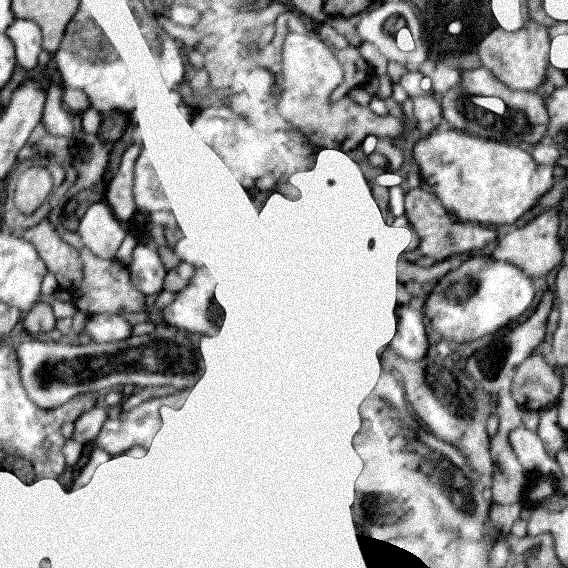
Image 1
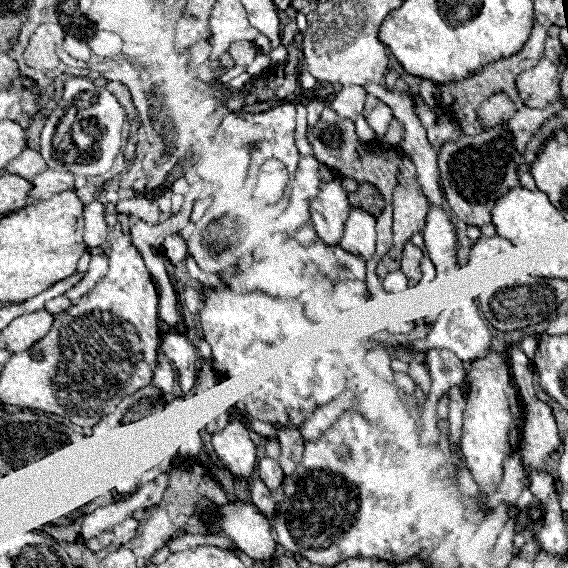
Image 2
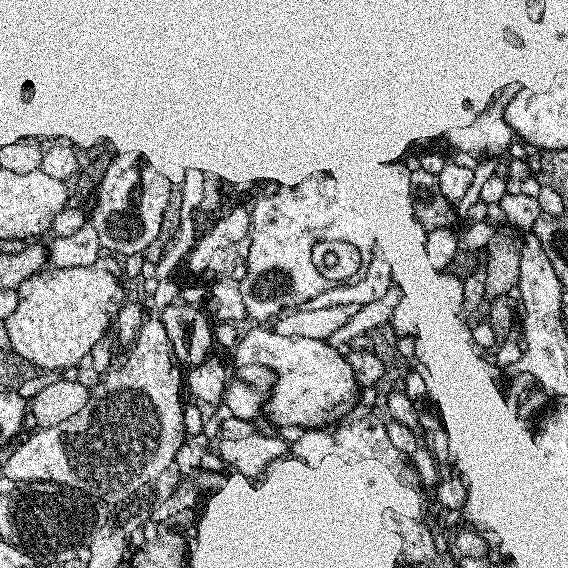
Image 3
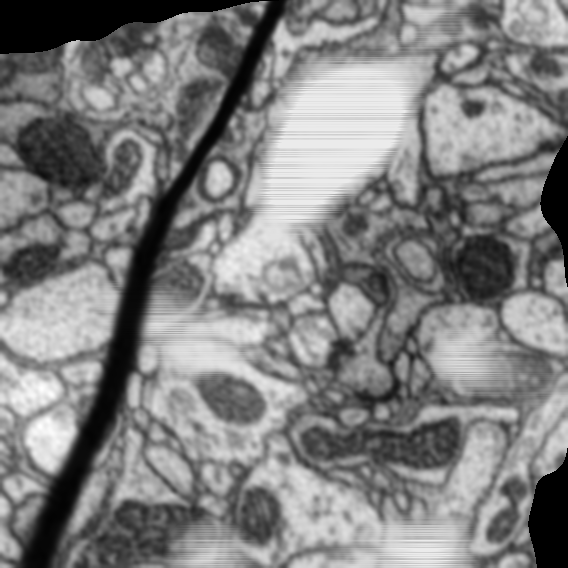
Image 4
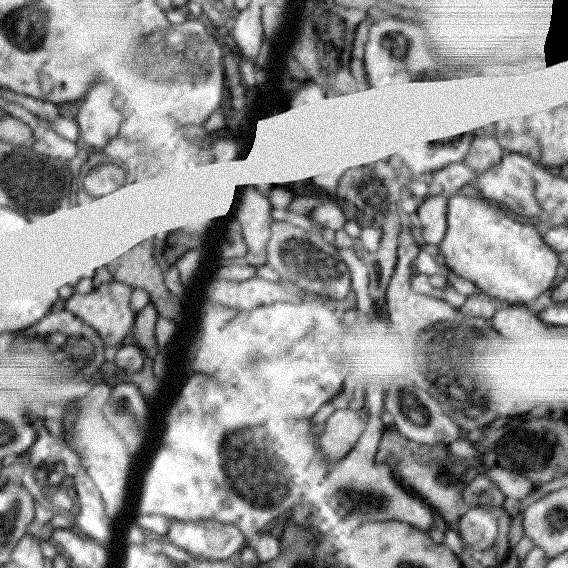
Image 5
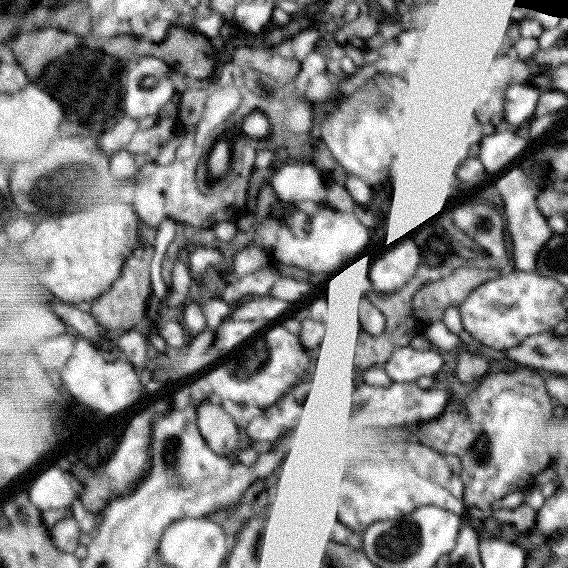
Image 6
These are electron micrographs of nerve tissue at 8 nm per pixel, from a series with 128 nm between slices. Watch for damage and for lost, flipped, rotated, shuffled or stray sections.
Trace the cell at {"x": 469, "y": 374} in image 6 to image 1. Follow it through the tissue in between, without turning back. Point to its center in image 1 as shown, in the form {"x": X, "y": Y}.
{"x": 40, "y": 320}

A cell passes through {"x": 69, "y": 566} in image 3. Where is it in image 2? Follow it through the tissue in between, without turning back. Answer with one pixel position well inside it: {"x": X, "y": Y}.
{"x": 121, "y": 535}

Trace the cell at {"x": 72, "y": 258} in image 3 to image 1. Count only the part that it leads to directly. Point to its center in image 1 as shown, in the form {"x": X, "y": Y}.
{"x": 413, "y": 83}

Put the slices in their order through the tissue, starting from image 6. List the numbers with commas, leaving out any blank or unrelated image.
6, 1, 4, 5, 2, 3

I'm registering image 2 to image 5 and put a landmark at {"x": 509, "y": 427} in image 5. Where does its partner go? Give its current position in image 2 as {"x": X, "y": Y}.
{"x": 54, "y": 424}

